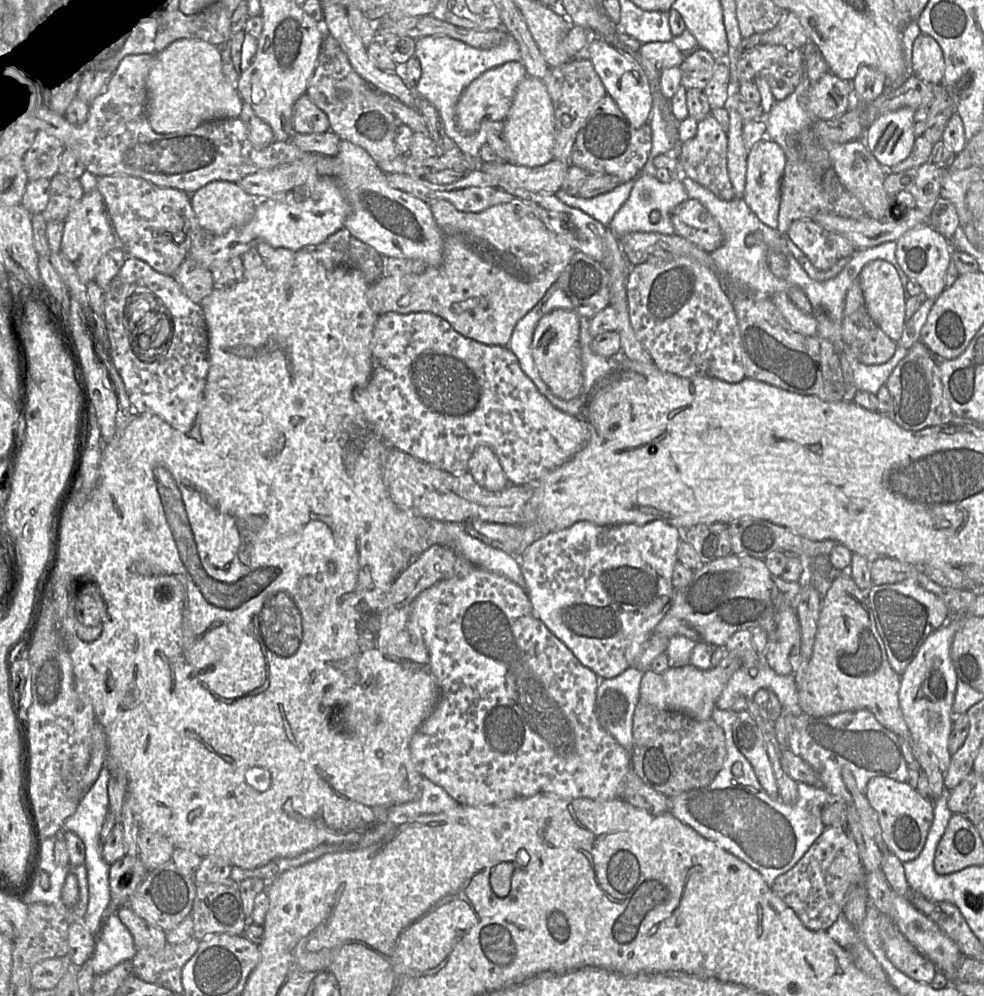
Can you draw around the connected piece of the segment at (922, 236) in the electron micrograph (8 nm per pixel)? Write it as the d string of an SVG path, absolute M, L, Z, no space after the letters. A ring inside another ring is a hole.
M921 224L907 231L897 241L896 260L902 271L917 282L929 299L936 298L946 289L945 277L951 262L952 245L930 224Z

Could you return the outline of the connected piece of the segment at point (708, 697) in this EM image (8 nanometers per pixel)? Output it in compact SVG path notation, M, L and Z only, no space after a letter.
M727 654L718 666L701 670L693 665L669 667L661 674L646 670L640 683L640 699L661 710L686 714L697 720L712 719L716 701L727 684L727 681L741 667L741 660Z

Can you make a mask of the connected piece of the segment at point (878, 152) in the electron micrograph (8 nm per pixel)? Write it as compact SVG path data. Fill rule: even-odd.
M909 107L882 114L865 132L867 148L887 172L911 153L916 139L914 114Z

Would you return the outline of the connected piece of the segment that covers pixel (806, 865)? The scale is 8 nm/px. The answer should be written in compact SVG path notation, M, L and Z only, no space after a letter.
M847 826L826 827L803 857L789 871L777 877L772 891L812 931L826 931L843 913L857 885L865 885L866 870Z

